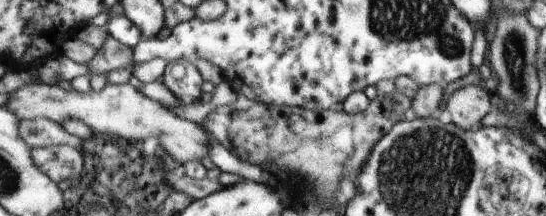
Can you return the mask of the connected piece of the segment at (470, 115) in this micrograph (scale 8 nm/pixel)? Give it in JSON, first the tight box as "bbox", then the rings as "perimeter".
{"bbox":[444,84,490,130],"perimeter":[[[472,84],[454,90],[444,105],[450,113],[450,121],[464,130],[475,129],[490,111],[490,96],[488,90]]]}

